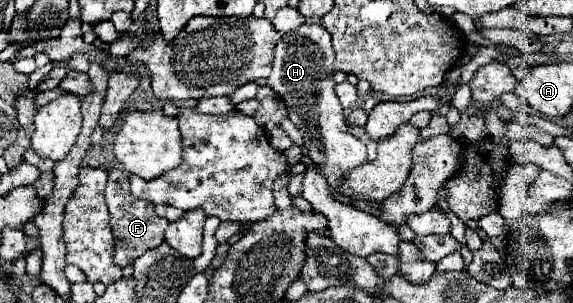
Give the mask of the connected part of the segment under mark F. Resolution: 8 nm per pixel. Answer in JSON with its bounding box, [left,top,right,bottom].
[106,169,168,267]

